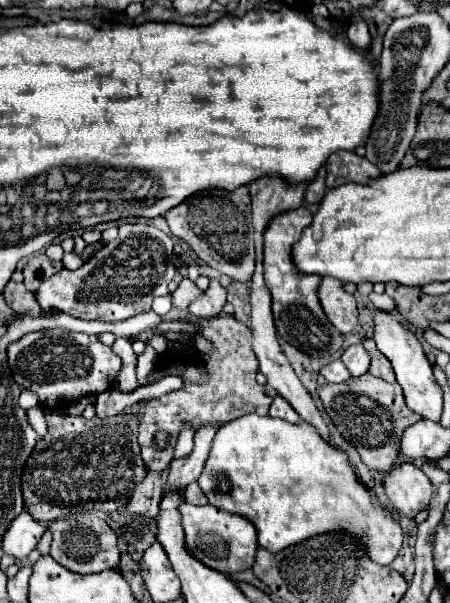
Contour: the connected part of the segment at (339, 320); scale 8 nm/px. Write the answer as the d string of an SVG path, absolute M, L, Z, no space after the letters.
M323 278L317 290L319 302L329 318L329 322L341 332L353 332L357 328L357 304L353 294L343 290L343 284L335 278Z

